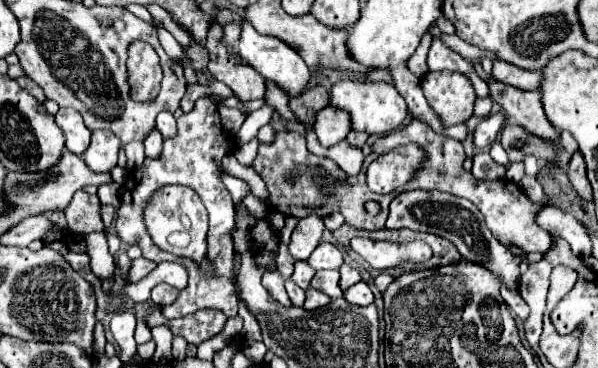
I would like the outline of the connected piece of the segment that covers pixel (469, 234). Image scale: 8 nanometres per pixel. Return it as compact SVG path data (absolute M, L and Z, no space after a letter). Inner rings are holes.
M406 191L400 193L390 203L390 213L386 219L386 229L412 229L412 231L426 231L440 235L448 241L452 241L460 255L468 261L480 261L486 269L496 273L498 279L502 279L510 289L516 289L520 279L520 257L516 257L506 245L502 245L486 227L482 213L478 207L462 197L454 197L444 191Z

